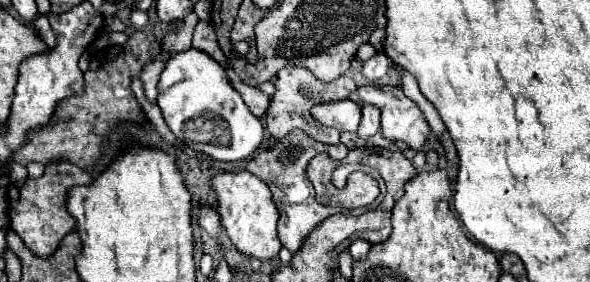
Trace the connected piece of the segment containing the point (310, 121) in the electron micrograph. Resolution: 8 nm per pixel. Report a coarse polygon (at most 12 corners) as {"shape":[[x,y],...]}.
{"shape":[[304,68],[278,72],[266,126],[280,140],[302,130],[322,144],[340,132],[316,124],[310,108],[348,98],[350,76],[316,80]]}

